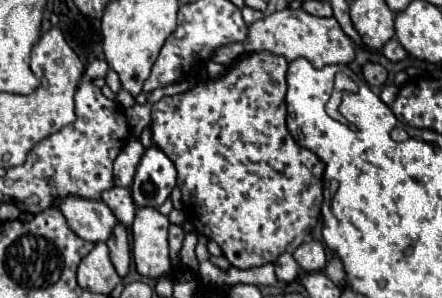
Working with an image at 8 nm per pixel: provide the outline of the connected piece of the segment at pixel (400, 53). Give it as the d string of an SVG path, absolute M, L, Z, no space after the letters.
M392 38L390 42L386 42L386 46L384 46L382 54L384 54L388 60L392 60L392 62L404 60L404 58L408 56L408 52L402 48L402 44L400 44L396 38Z

